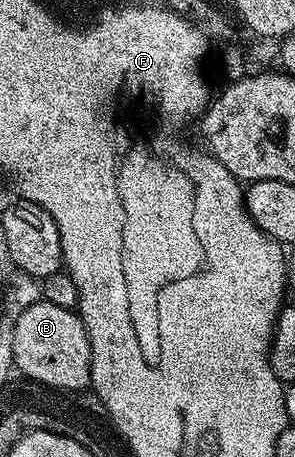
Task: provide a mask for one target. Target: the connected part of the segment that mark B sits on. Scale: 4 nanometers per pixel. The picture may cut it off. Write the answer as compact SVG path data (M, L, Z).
M43 301L26 307L24 319L16 328L16 360L26 373L47 383L58 383L60 390L85 390L92 382L92 350L79 314Z

